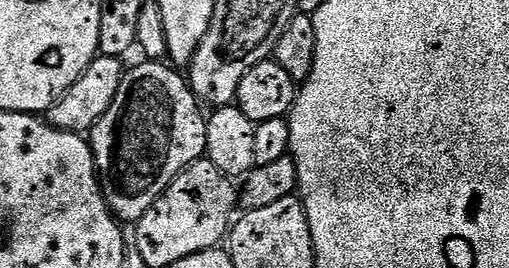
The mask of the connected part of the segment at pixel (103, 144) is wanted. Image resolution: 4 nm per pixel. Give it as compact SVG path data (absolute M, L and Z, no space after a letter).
M140 61L137 67L129 66L120 78L118 93L114 93L110 109L106 109L106 113L102 113L90 129L90 146L100 180L100 192L117 220L125 224L128 222L128 225L142 218L146 209L150 209L156 198L176 180L176 175L185 171L195 159L205 158L208 149L208 120L205 112L200 112L201 104L193 95L185 76L164 65L160 61Z

